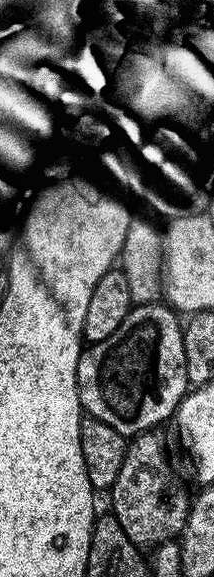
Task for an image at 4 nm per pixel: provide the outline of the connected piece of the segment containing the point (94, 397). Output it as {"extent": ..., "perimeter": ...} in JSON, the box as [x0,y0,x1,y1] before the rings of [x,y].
{"extent":[73,326,190,440],"perimeter":[[[161,326],[126,329],[107,356],[81,362],[73,377],[75,408],[125,440],[156,431],[160,422],[170,421],[190,402],[182,347]]]}

